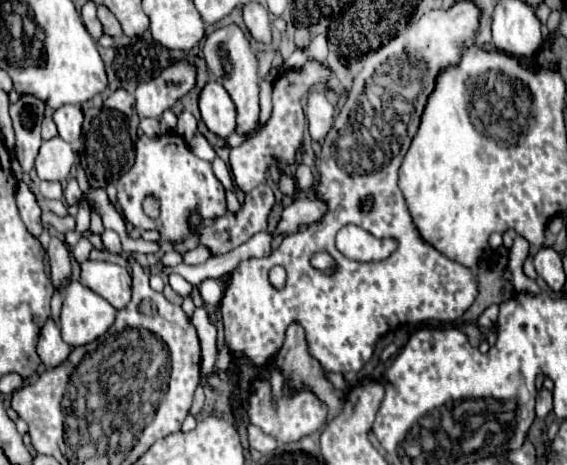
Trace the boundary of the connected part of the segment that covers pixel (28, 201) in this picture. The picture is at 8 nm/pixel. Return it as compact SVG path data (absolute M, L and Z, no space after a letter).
M25 181L17 183L17 207L19 207L25 227L35 237L39 237L41 235L41 207L39 207L35 193L29 189L29 185Z

